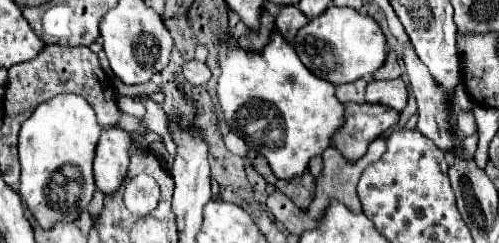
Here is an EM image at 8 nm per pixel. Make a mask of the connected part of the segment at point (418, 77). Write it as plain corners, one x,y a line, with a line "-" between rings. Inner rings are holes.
404,44
404,64
418,104
418,130
430,138
440,150
450,148
450,126
446,126
446,114
442,114
442,90
434,86
434,78
414,54
412,44

